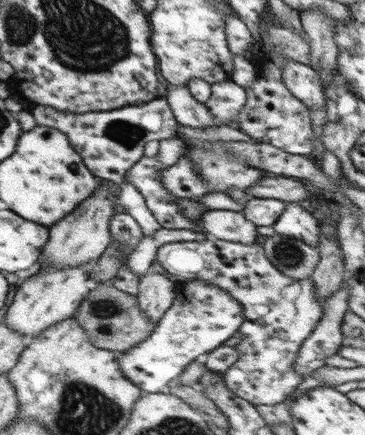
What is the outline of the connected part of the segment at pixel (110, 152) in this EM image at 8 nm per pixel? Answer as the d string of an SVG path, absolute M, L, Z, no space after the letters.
M156 98L145 104L136 104L112 111L93 111L76 114L56 110L50 106L35 105L33 112L37 126L45 126L64 133L76 153L80 153L84 166L98 179L106 179L120 185L126 173L142 157L145 147L160 140L180 140L178 121L166 98Z

